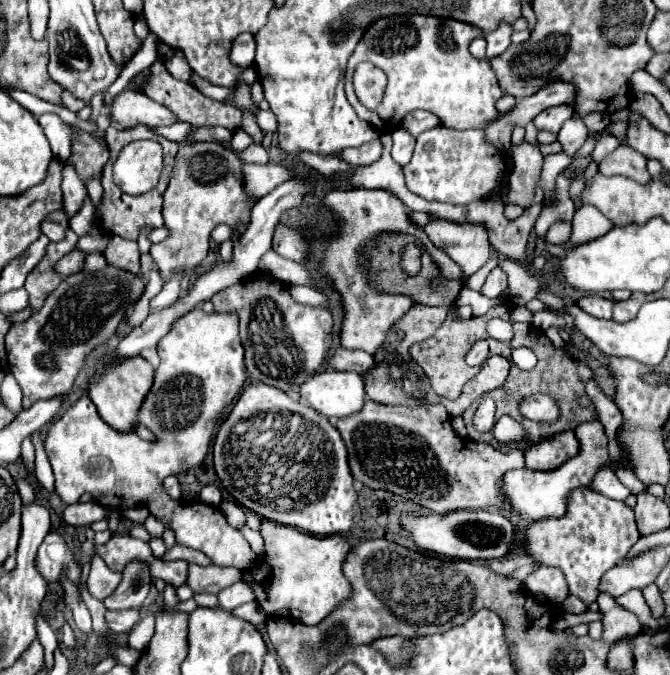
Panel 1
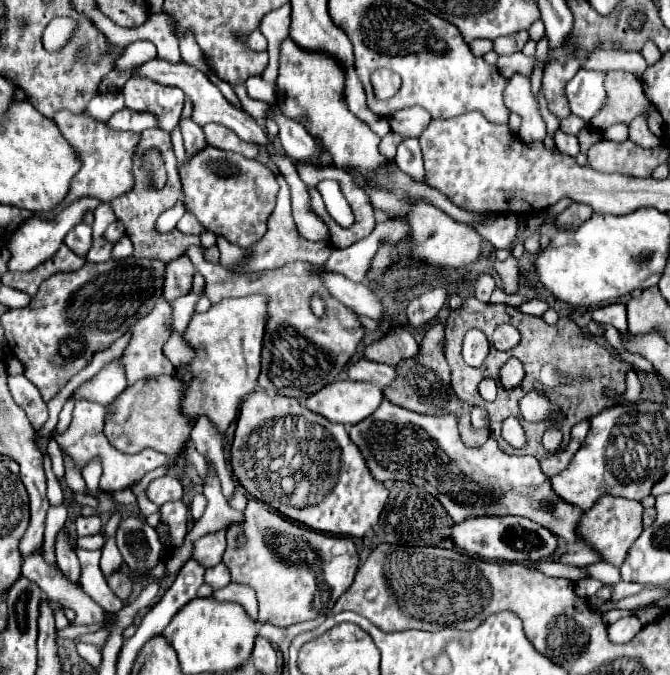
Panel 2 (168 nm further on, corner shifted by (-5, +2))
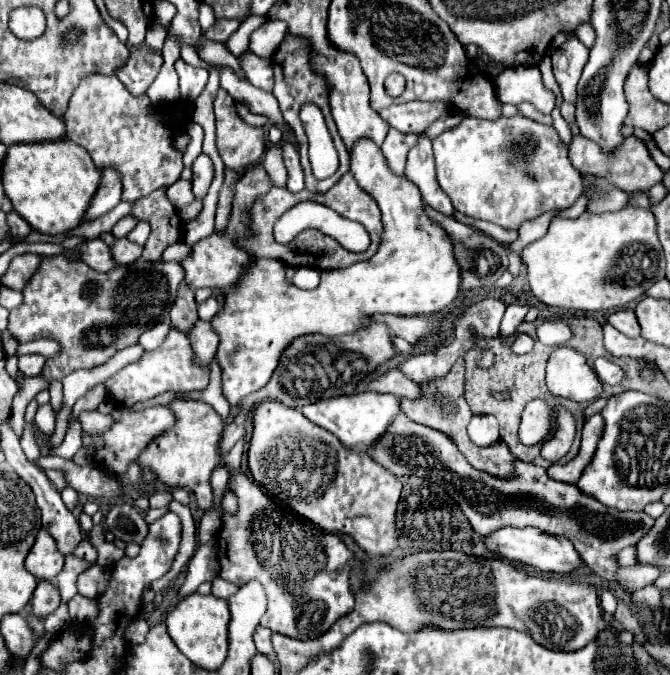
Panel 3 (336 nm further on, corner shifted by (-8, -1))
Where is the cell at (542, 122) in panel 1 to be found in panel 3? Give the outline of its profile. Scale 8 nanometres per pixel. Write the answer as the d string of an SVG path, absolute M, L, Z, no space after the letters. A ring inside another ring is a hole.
M570 36L554 54L552 54L552 68L564 102L576 104L577 84L584 64L588 62L588 48L576 38Z

